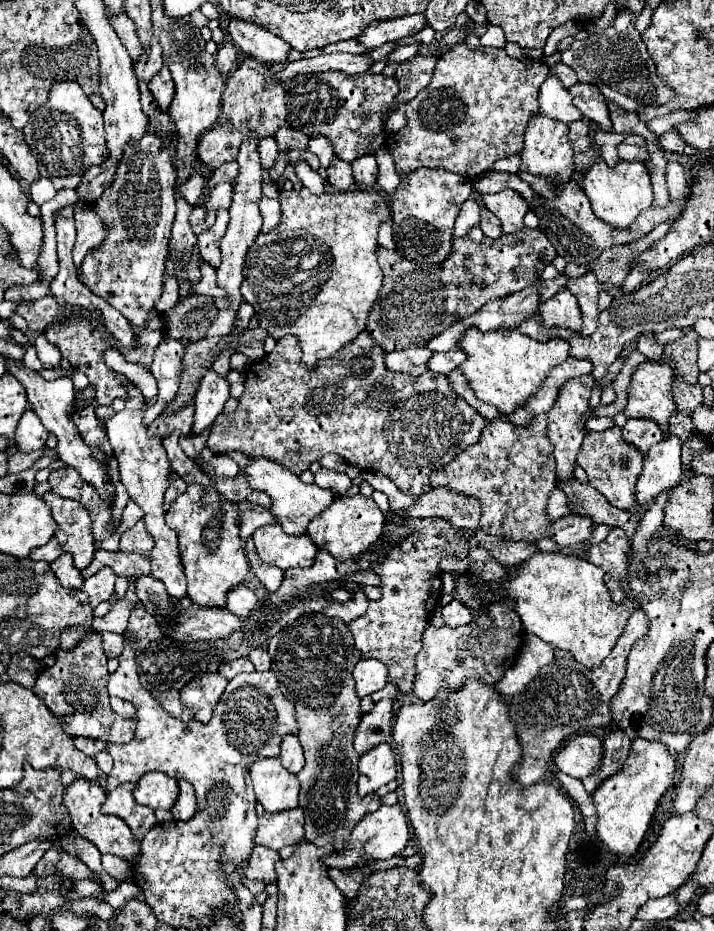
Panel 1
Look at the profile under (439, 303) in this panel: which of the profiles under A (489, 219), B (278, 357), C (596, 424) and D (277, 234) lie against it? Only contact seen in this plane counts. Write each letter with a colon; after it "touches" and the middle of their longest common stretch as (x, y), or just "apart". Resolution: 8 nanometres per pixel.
A: touches (493, 238)
B: touches (375, 341)
C: apart
D: touches (381, 287)

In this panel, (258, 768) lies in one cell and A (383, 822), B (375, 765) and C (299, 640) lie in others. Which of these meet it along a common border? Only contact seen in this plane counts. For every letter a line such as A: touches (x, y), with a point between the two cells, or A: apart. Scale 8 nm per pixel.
A: apart
B: apart
C: touches (299, 789)

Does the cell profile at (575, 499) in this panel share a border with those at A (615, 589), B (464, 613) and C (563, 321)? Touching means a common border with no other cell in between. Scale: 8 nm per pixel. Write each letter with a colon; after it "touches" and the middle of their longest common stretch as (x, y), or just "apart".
A: touches (623, 531)
B: apart
C: apart

